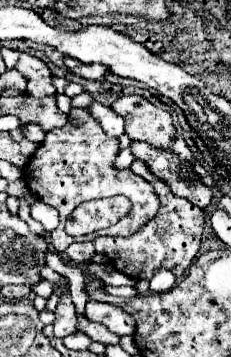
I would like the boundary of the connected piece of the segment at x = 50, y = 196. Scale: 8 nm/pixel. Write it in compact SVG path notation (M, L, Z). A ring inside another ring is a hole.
M72 108L68 114L68 122L62 128L50 130L44 138L44 142L38 146L38 150L32 154L28 164L24 166L24 182L28 190L42 200L48 206L54 206L60 212L60 226L50 234L50 244L58 254L62 254L72 242L94 240L99 236L128 236L134 234L136 228L146 224L157 214L160 207L159 199L154 191L154 186L144 180L142 176L136 176L130 168L118 170L114 166L114 160L120 152L118 138L110 138L104 134L100 122L84 108ZM72 120L78 120L76 126ZM122 194L130 198L132 208L136 215L127 215L112 228L105 228L93 233L91 237L68 236L64 232L64 220L68 214L86 200L94 198L106 198Z

